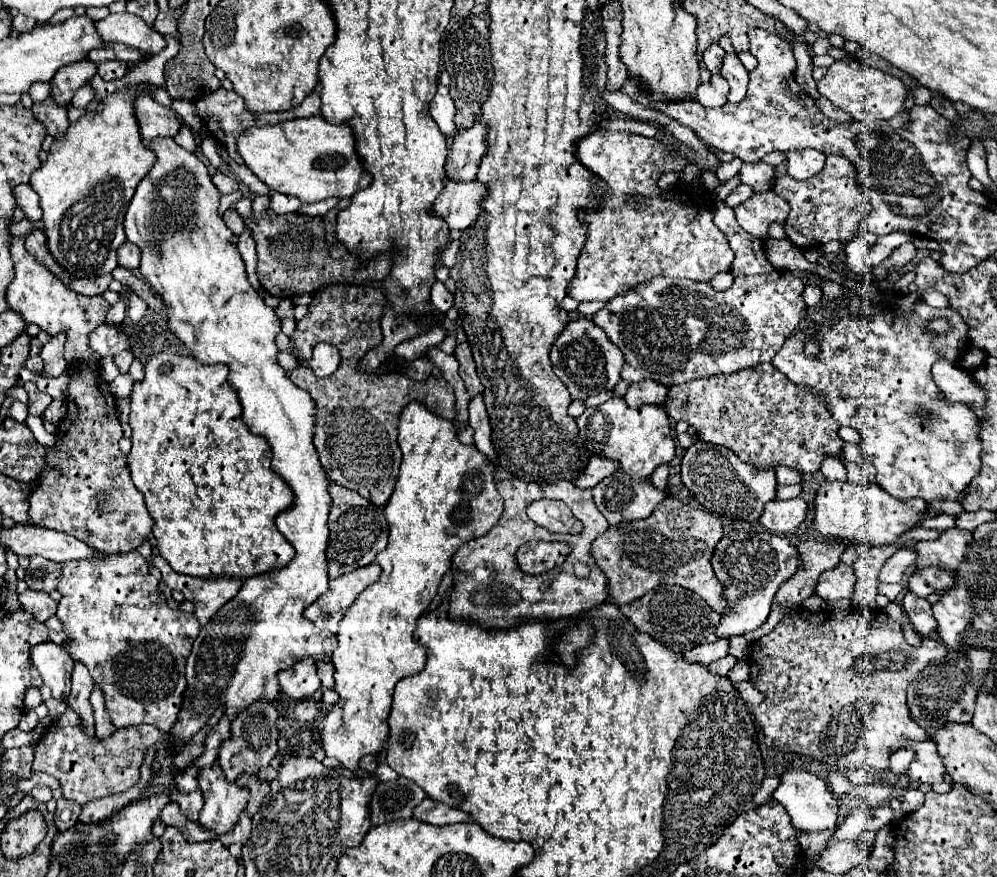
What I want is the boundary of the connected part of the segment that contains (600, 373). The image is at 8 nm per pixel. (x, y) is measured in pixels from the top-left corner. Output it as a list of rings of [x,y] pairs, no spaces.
[[[577,317],[569,321],[569,325],[563,329],[555,345],[551,347],[549,357],[555,373],[567,385],[573,399],[585,401],[587,397],[599,391],[611,389],[621,381],[621,367],[623,367],[621,349],[609,343],[609,337],[605,337],[605,331],[601,331],[601,327],[597,327],[589,317]]]

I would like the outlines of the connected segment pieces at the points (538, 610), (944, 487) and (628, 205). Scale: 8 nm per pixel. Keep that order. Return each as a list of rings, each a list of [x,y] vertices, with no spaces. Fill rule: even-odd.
[[[501,479],[497,489],[505,501],[505,511],[499,523],[483,537],[471,539],[459,547],[453,555],[453,595],[449,605],[449,615],[457,615],[463,619],[473,619],[483,623],[485,627],[511,627],[523,619],[561,619],[575,613],[581,613],[597,603],[603,603],[607,595],[605,575],[597,569],[589,547],[593,539],[597,539],[607,527],[607,519],[601,515],[597,505],[593,503],[591,489],[581,489],[575,483],[533,483],[519,479]],[[535,499],[559,499],[563,501],[573,515],[583,523],[581,533],[577,535],[551,533],[537,523],[533,523],[525,509]],[[529,541],[563,541],[571,547],[571,553],[565,557],[563,565],[543,573],[543,575],[525,575],[517,563],[515,553],[521,545]],[[575,563],[585,563],[589,567],[587,577],[573,577]]]
[[[895,291],[885,293],[885,305],[871,305],[867,317],[855,317],[849,311],[849,297],[839,295],[827,303],[821,303],[823,309],[831,309],[837,315],[837,321],[831,323],[829,315],[821,309],[805,309],[807,317],[815,325],[823,325],[825,329],[815,333],[795,331],[791,339],[785,341],[781,351],[773,357],[773,365],[783,371],[793,383],[807,385],[817,389],[827,399],[827,409],[839,421],[839,425],[855,427],[861,435],[863,457],[869,459],[877,467],[877,485],[881,485],[887,493],[897,499],[921,497],[927,503],[939,497],[959,499],[959,495],[967,489],[971,479],[979,473],[981,467],[981,441],[979,441],[979,417],[967,403],[953,403],[939,395],[939,387],[933,383],[931,367],[943,357],[949,363],[959,363],[961,355],[969,349],[969,325],[961,321],[961,315],[947,309],[933,309],[925,301],[913,301],[913,309],[909,313],[901,313],[897,309],[899,295]],[[933,317],[945,317],[951,321],[953,329],[945,337],[929,337],[923,333],[923,323]],[[809,339],[815,339],[821,347],[819,359],[807,359],[803,349]]]
[[[603,129],[577,143],[577,159],[609,183],[611,195],[607,195],[595,213],[581,215],[581,221],[589,225],[589,235],[577,263],[575,279],[569,285],[573,299],[609,301],[659,275],[709,281],[715,273],[729,271],[733,249],[713,223],[715,195],[699,187],[699,183],[679,181],[673,193],[683,195],[683,203],[663,199],[663,191],[657,187],[665,173],[675,171],[681,175],[689,165],[679,145],[665,145],[657,139]]]

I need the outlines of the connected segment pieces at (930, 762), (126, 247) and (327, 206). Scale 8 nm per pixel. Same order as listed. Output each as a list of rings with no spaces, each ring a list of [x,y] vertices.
[[[901,739],[899,747],[903,749],[913,749],[915,751],[915,759],[911,761],[909,765],[909,779],[913,783],[941,783],[945,773],[943,773],[943,767],[941,767],[941,761],[939,761],[939,755],[935,753],[935,743],[931,739],[925,739],[925,741],[911,741],[911,739]]]
[[[123,243],[117,249],[117,261],[125,269],[137,269],[137,265],[139,265],[139,249],[137,249],[137,245]]]
[[[331,197],[331,199],[325,199],[325,201],[317,201],[313,205],[305,205],[301,207],[301,213],[307,213],[307,215],[325,215],[327,211],[331,211],[333,207],[337,207],[339,199],[337,197]]]

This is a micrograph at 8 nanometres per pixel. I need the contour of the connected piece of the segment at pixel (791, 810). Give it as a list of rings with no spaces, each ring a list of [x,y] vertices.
[[[801,769],[785,771],[781,775],[781,785],[773,793],[773,799],[785,807],[785,811],[789,813],[791,823],[793,823],[793,827],[797,831],[803,831],[803,833],[823,833],[823,831],[835,829],[839,805],[837,805],[833,793],[829,791],[827,783],[821,777],[813,775],[813,773],[807,773],[807,771],[801,771]]]

